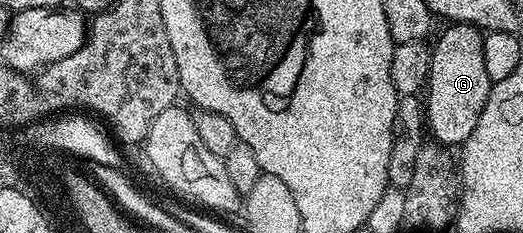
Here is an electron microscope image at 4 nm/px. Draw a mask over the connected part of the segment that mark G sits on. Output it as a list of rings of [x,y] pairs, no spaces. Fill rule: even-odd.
[[[449,24],[446,29],[431,44],[429,77],[423,89],[424,123],[428,135],[436,143],[461,146],[479,122],[491,81],[487,78],[487,62],[483,62],[485,38],[482,29],[470,24]]]

